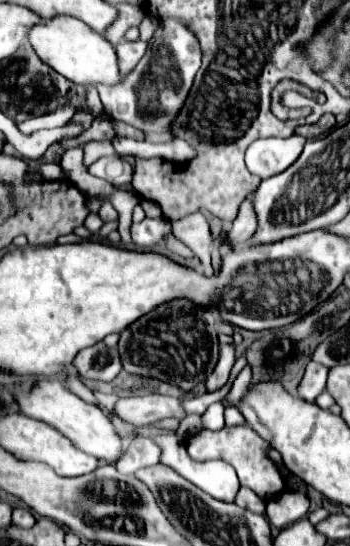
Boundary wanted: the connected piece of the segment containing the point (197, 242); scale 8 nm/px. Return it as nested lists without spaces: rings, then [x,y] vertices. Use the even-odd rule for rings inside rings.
[[[195,212],[189,214],[181,220],[173,220],[171,222],[171,230],[173,236],[179,238],[185,246],[189,246],[199,258],[203,266],[203,274],[210,277],[214,274],[211,263],[211,230],[209,230],[209,222],[203,214]]]

